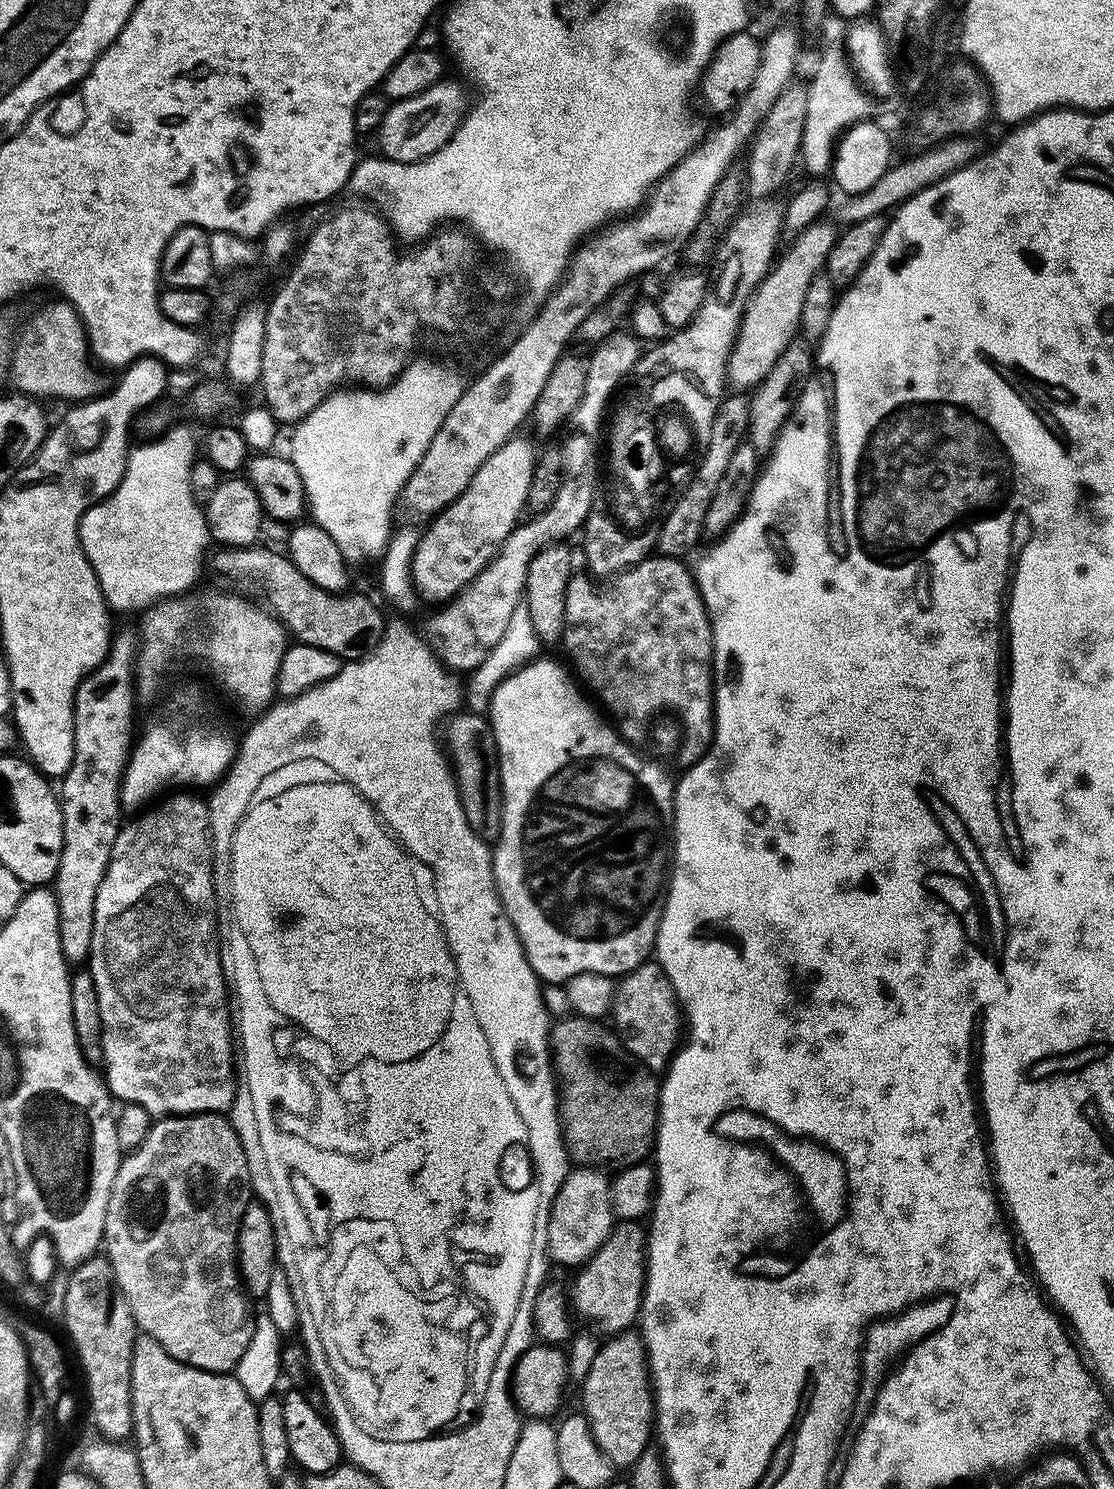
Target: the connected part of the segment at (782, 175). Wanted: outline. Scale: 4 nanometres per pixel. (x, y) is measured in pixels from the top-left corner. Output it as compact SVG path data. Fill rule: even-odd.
M793 82L774 98L774 106L766 110L759 127L750 141L746 192L752 198L772 198L776 191L792 176L792 167L797 167L802 146L802 130L806 126L806 98L808 89L803 83Z

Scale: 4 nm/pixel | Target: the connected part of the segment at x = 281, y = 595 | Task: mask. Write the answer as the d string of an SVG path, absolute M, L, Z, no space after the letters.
M221 547L216 550L220 552L213 551L210 556L213 574L220 580L226 580L231 589L240 589L246 594L252 594L257 588L261 596L259 599L266 605L267 611L279 620L295 643L330 650L330 654L339 656L344 662L360 660L380 645L386 615L370 597L360 592L341 594L322 590L322 586L314 586L314 582L310 582L310 578L306 578L306 574L302 574L302 570L298 570L287 555L280 553L279 556L268 548L260 547Z

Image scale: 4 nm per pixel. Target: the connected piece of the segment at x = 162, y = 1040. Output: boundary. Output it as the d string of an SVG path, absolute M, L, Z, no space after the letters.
M172 796L169 800L161 799L157 808L149 807L149 812L141 811L137 820L132 820L123 825L114 838L114 850L108 863L106 874L102 878L102 886L98 886L98 898L94 902L94 938L92 939L92 955L88 957L86 964L94 978L94 986L98 990L98 1010L102 1014L102 1042L104 1043L104 1059L102 1061L102 1072L106 1077L108 1091L112 1093L117 1101L126 1104L137 1104L146 1106L146 1110L151 1112L153 1117L161 1116L191 1116L198 1112L218 1112L227 1113L236 1096L238 1085L238 1068L232 1065L234 1060L234 1020L230 1015L230 985L224 978L223 960L220 957L220 933L218 931L218 917L216 915L216 879L212 873L212 818L208 815L208 806L203 799L196 796Z

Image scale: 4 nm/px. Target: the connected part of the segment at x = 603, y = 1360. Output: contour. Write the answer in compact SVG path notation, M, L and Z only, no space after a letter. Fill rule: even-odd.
M637 1331L615 1333L605 1340L599 1345L586 1378L580 1383L581 1411L604 1456L613 1467L627 1469L649 1449L648 1442L654 1432L655 1397L651 1372L644 1341Z

